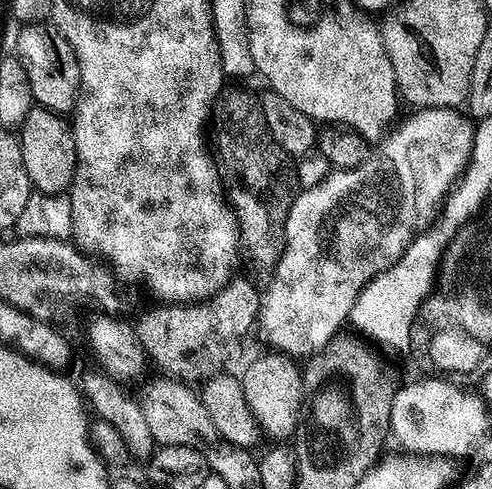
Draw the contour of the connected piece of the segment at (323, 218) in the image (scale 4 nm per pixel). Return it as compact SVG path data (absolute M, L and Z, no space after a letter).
M423 107L414 110L412 113L414 115L406 123L401 124L397 129L395 127L376 144L375 150L370 154L367 162L355 169L347 169L346 171L332 170L328 178L324 179L319 185L304 188L298 194L297 200L291 205L291 213L287 213L283 257L276 269L271 272L270 279L273 280L270 281L269 288L264 288L261 311L257 314L255 324L256 334L261 334L262 341L269 346L266 348L290 357L302 357L301 355L312 357L318 355L324 347L338 338L340 331L337 330L349 323L349 314L357 300L357 295L375 276L383 273L391 265L395 265L399 261L399 257L403 257L403 253L413 244L413 240L430 223L434 222L446 195L452 190L454 183L460 178L461 172L465 170L465 166L469 161L469 153L471 148L473 148L474 124L464 114L461 116L462 112L460 110L452 107Z

